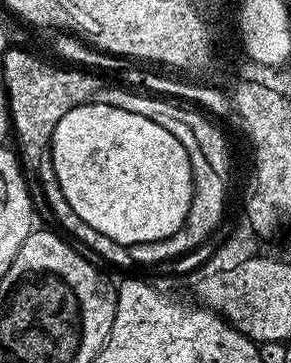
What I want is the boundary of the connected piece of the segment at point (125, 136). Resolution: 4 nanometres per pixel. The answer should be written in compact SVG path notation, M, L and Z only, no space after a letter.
M98 99L68 110L51 133L49 165L63 192L65 205L73 207L85 223L122 247L136 247L150 241L172 237L185 223L191 200L196 195L193 171L185 147L161 123L133 115L120 105L106 105Z

